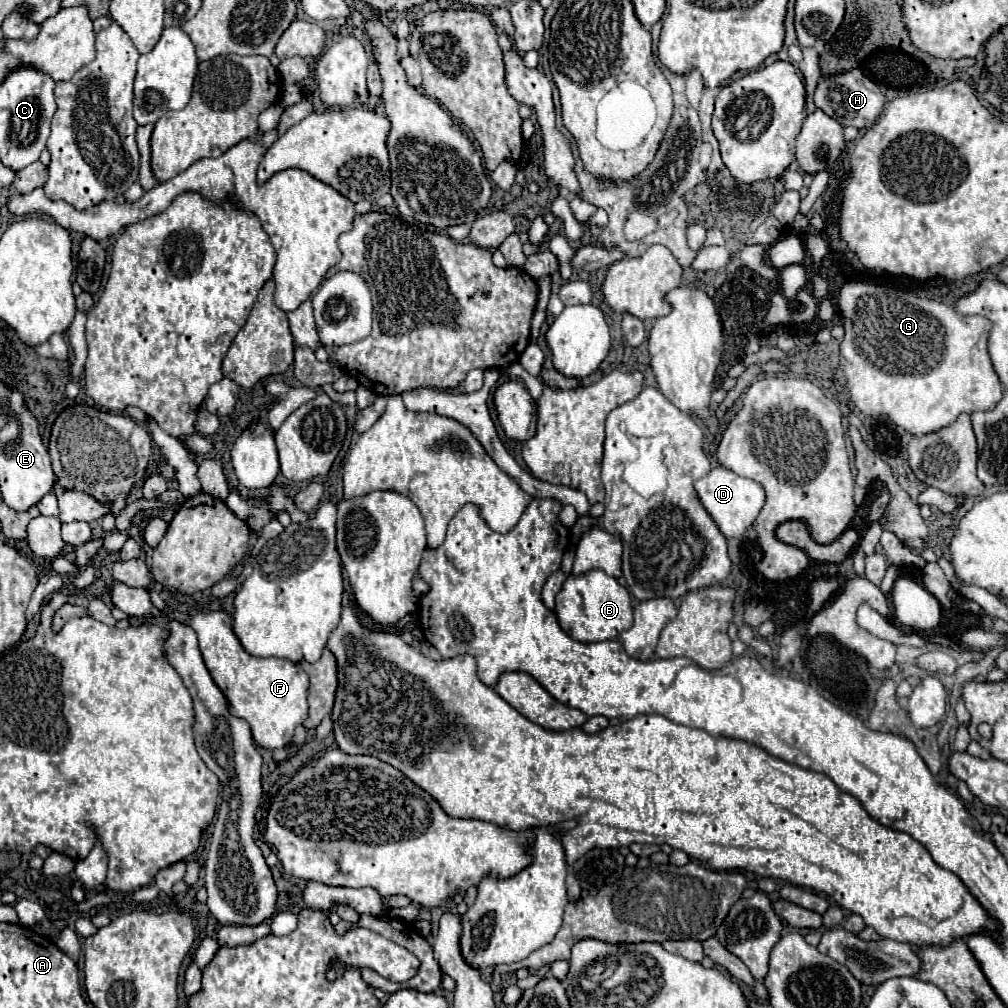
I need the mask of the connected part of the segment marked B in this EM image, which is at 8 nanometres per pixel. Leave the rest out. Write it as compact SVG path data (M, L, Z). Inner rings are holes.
M592 570L584 576L568 576L556 596L554 612L562 630L582 644L618 640L620 634L632 626L632 600L628 590L602 570Z

